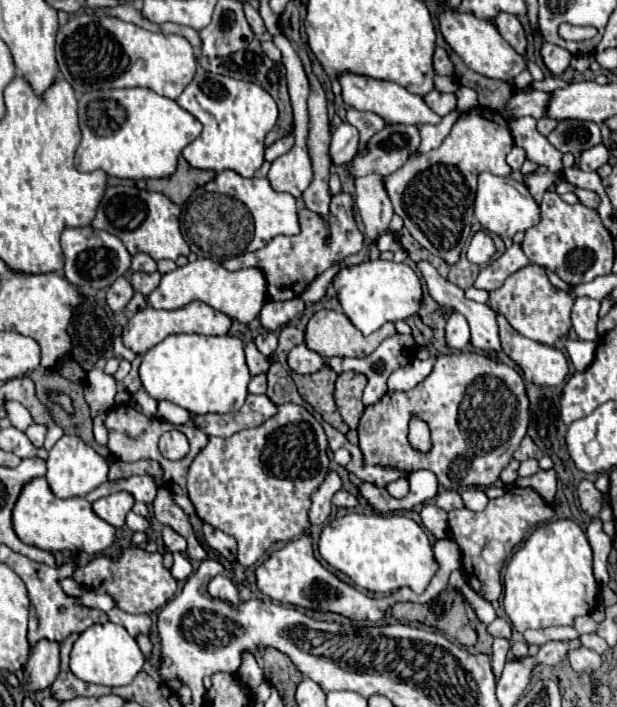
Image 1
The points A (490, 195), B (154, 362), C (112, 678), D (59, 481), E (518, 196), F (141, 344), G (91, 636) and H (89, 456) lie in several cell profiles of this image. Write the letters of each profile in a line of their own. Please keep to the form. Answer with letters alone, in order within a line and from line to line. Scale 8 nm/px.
A E
B
C G
D H
F

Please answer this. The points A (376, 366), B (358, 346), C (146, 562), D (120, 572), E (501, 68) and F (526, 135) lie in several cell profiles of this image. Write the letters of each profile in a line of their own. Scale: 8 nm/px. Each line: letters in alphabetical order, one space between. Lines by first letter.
A
B
C D
E
F

